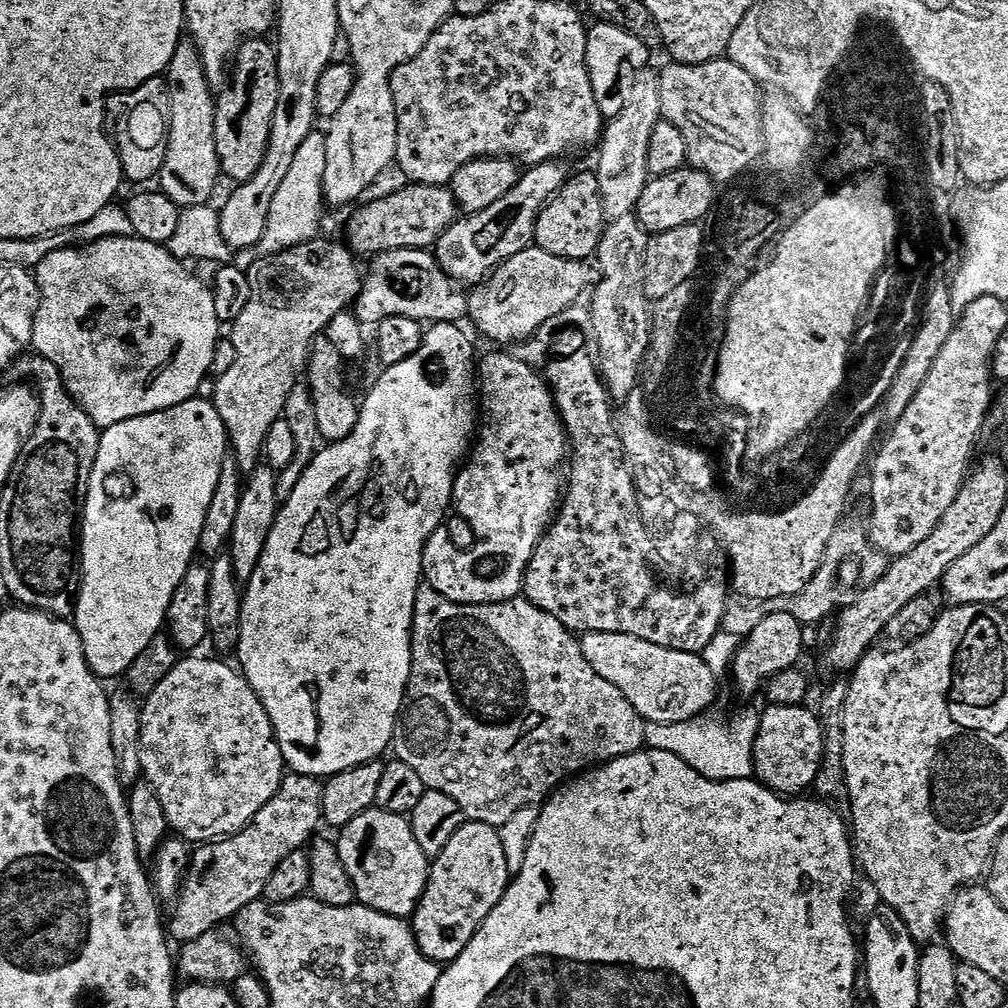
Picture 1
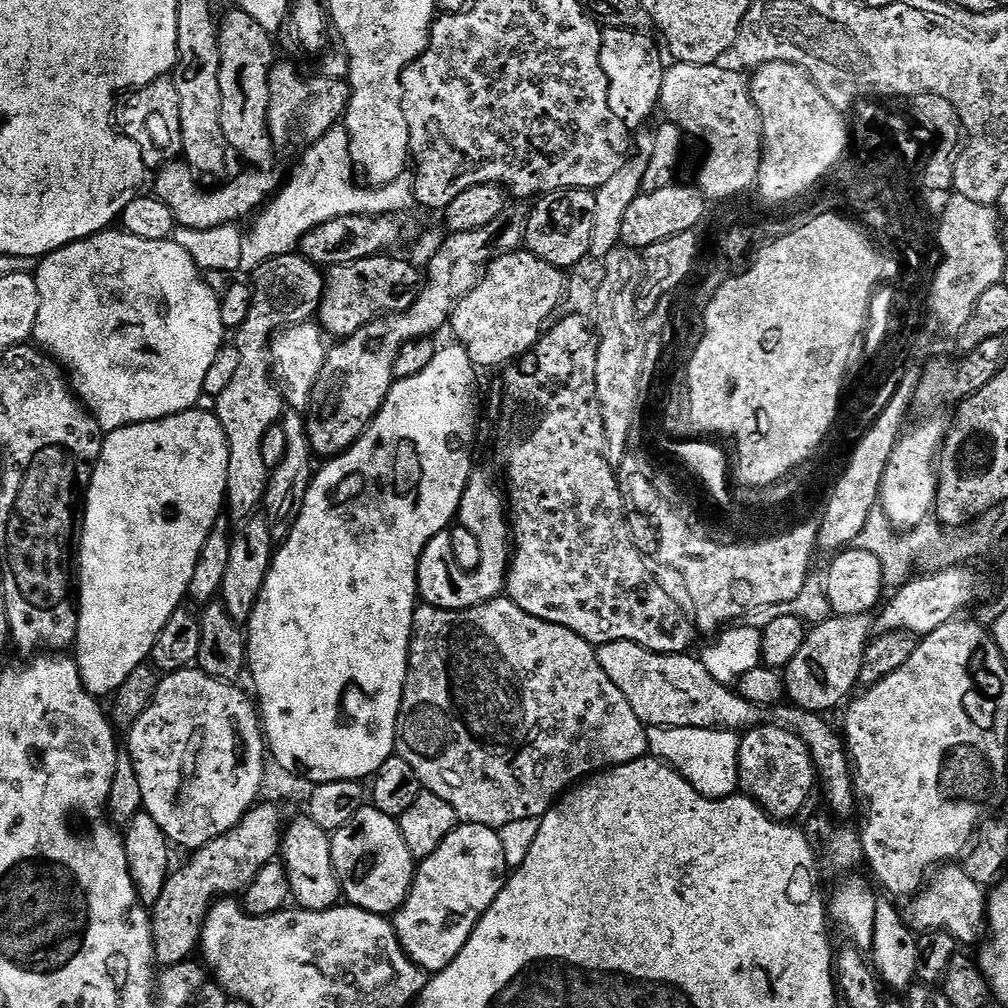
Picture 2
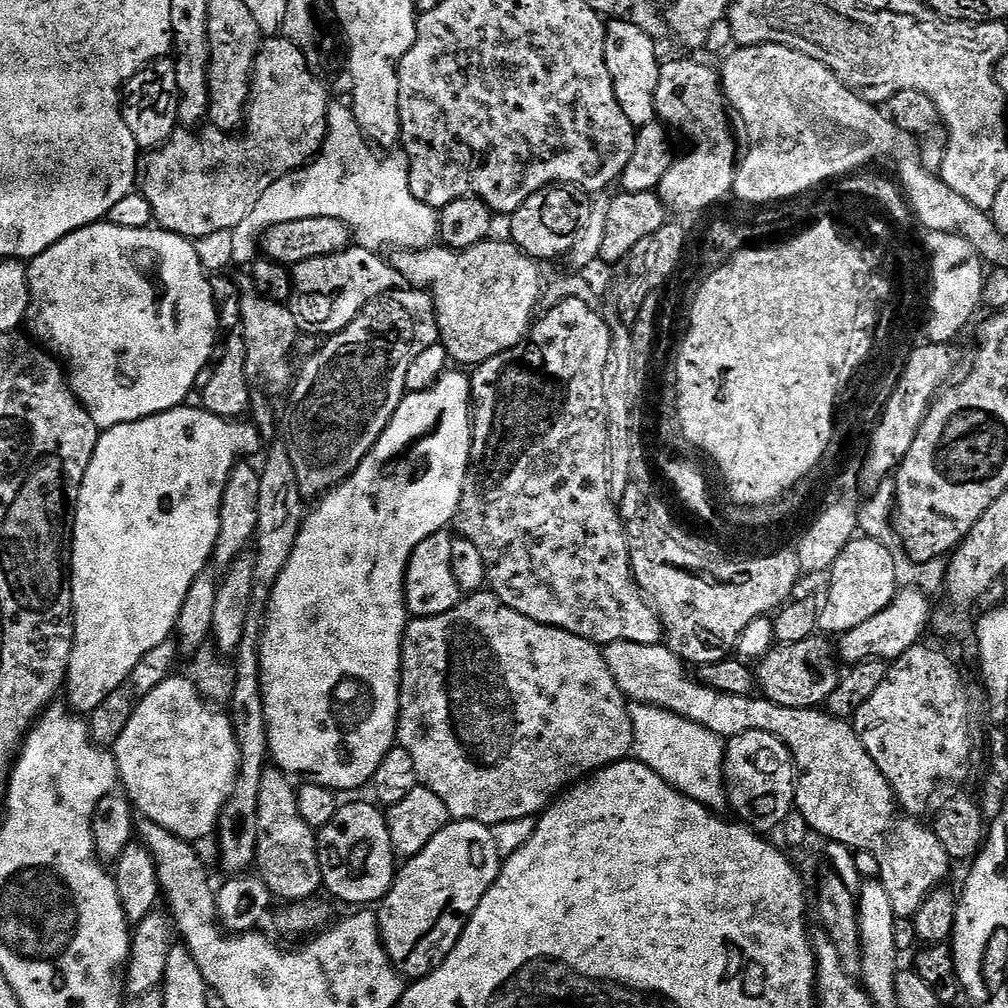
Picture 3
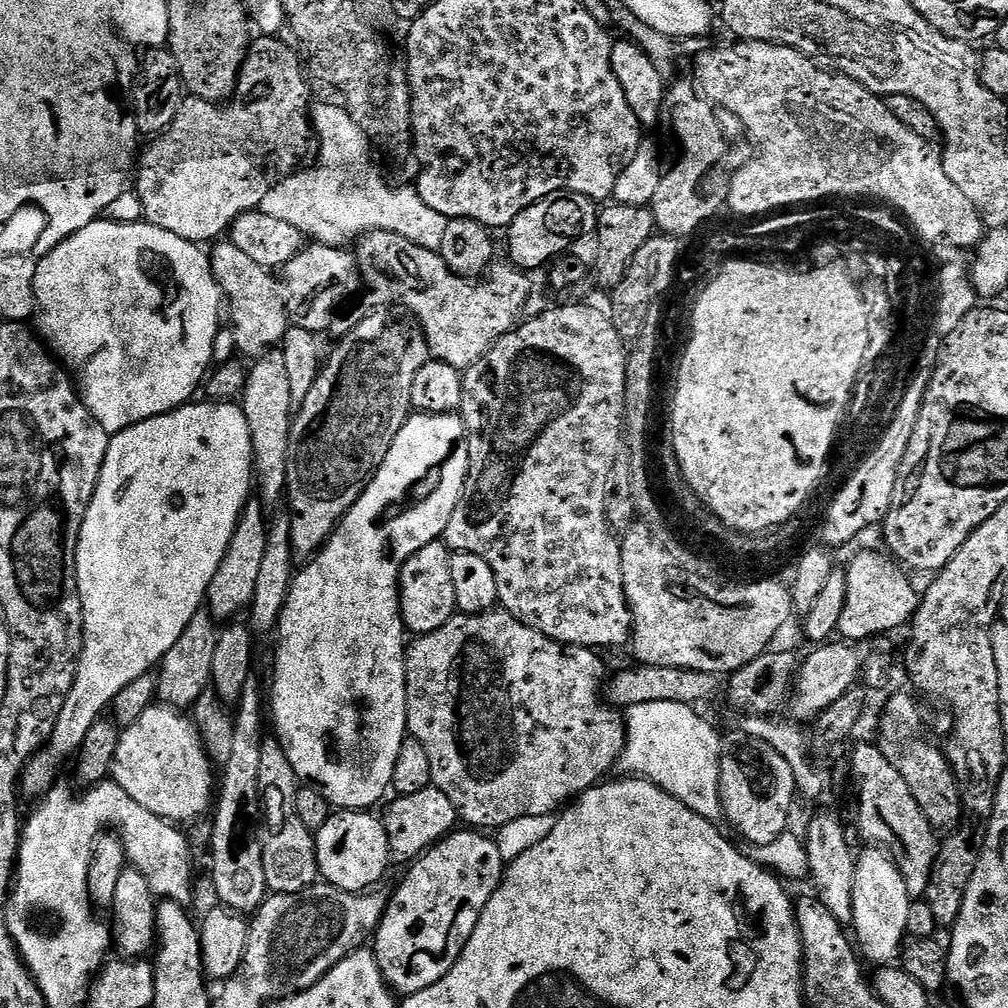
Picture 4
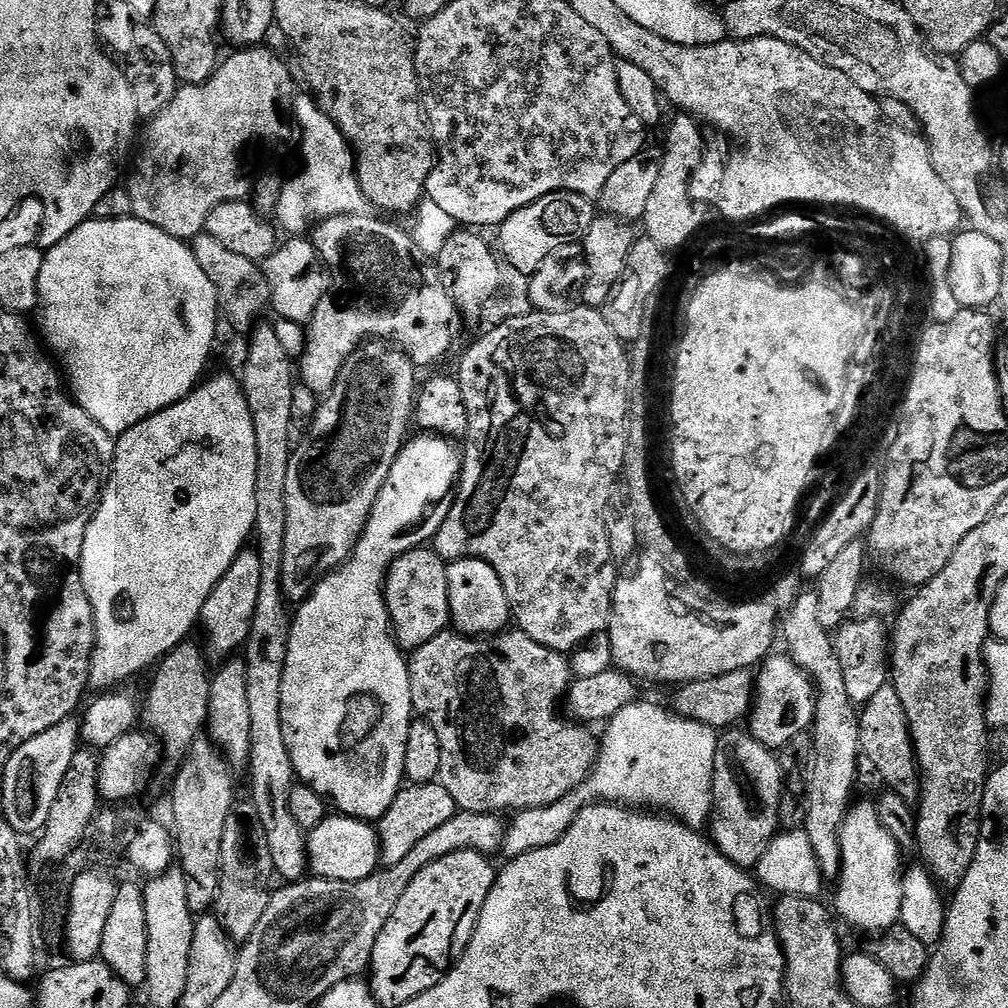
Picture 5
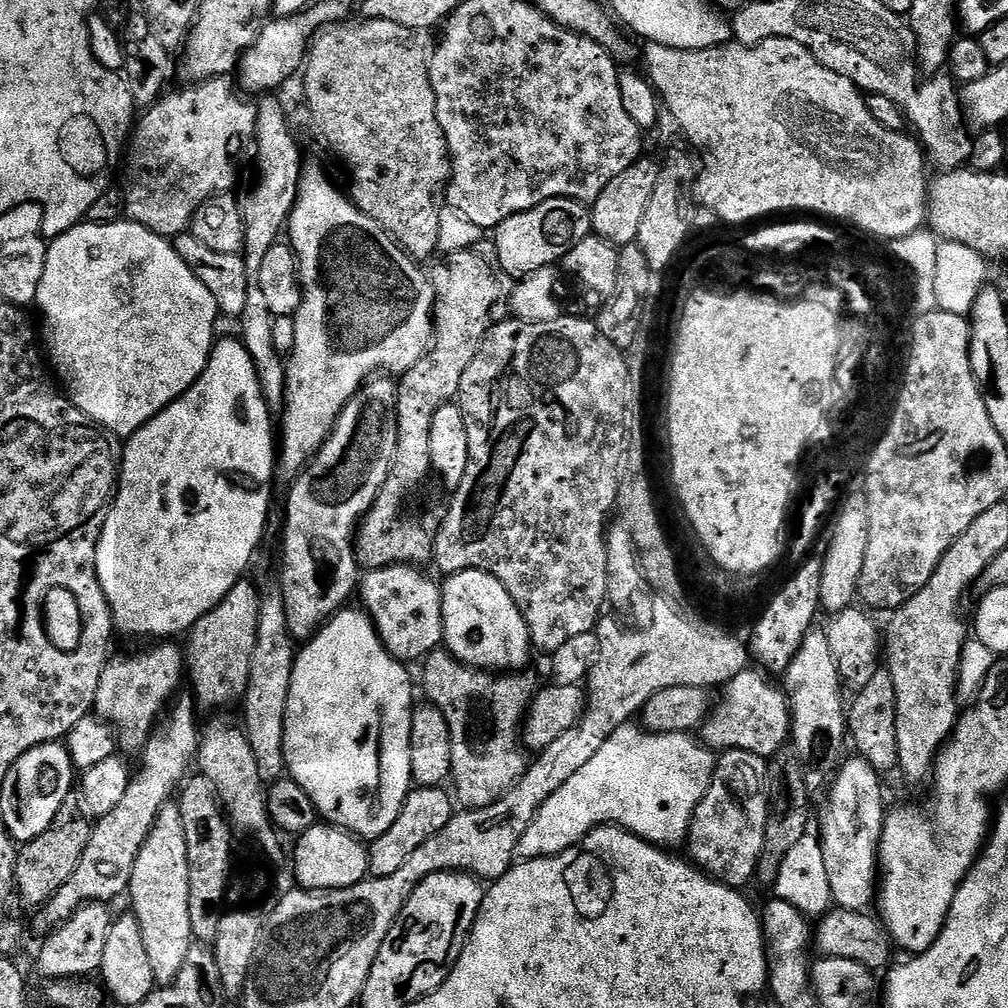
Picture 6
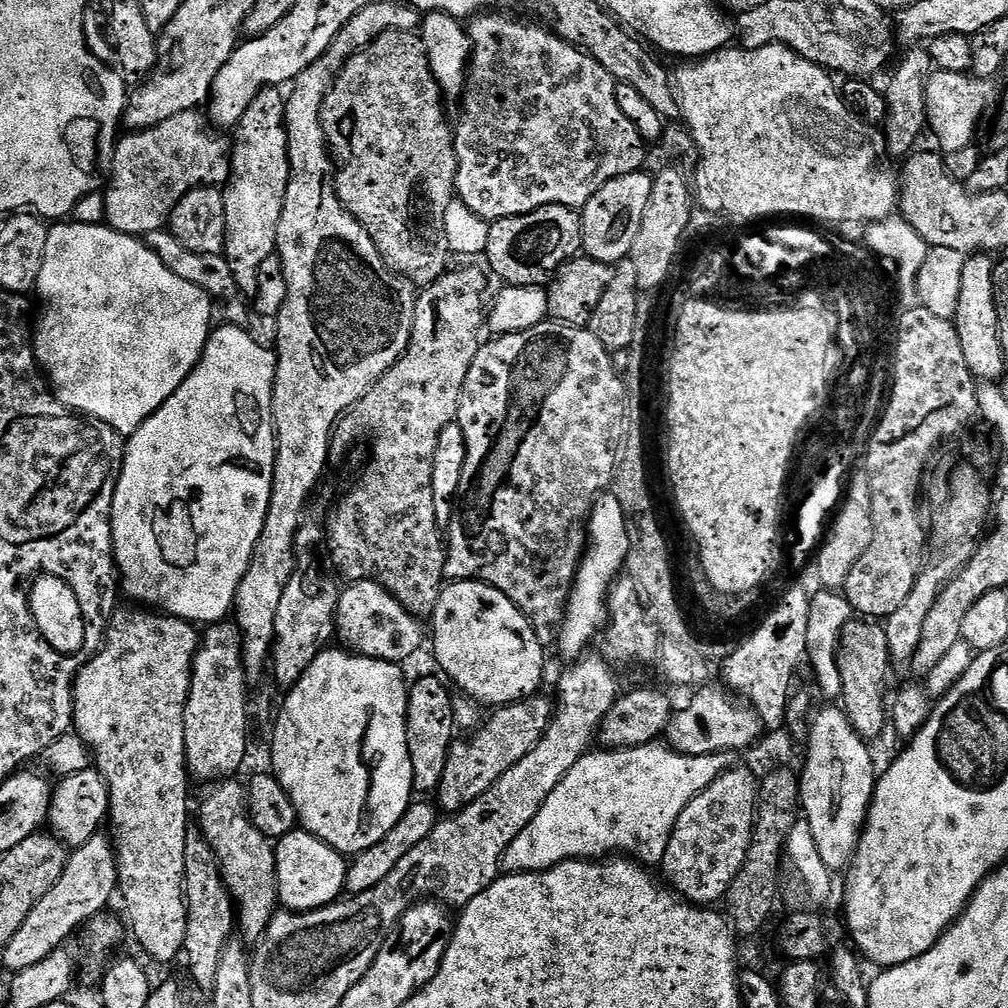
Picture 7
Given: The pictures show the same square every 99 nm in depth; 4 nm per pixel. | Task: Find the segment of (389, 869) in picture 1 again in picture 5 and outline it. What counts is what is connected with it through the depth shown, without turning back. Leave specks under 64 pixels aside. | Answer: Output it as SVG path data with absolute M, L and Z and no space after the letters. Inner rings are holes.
M329 814L308 838L308 867L313 877L321 880L358 882L373 876L381 867L380 838L367 820L359 820L343 814Z

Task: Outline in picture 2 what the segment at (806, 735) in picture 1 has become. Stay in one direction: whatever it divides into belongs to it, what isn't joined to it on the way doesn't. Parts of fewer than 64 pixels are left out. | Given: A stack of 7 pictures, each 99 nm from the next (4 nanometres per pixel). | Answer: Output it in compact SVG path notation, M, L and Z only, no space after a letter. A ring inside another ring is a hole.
M771 722L763 726L757 726L755 728L747 729L747 731L745 731L743 735L741 735L740 757L738 758L738 766L740 767L740 788L742 789L743 795L751 796L752 799L755 800L756 803L759 804L760 807L763 808L764 811L767 812L773 820L782 820L788 822L791 821L793 818L796 818L792 816L798 815L799 812L803 810L804 803L806 803L808 800L808 795L811 794L812 788L814 792L814 785L817 783L816 767L812 765L812 755L810 754L810 750L807 748L807 746L802 742L802 738L800 736L797 736L791 728L786 728Z

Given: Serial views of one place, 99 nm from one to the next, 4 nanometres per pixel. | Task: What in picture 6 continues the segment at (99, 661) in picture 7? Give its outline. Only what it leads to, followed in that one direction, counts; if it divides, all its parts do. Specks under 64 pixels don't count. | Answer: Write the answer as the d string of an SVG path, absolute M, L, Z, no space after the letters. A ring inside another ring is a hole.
M172 642L157 644L160 644L157 648L148 648L133 656L113 655L98 682L95 715L112 725L123 751L125 748L128 752L139 753L143 749L152 737L166 705L181 691L180 679L183 681L186 676L185 653L181 649L179 652ZM169 802L165 804L163 810L158 814L156 824L150 830L150 834L146 838L146 842L142 846L142 850L138 854L138 858L134 862L134 874L130 874L130 882L128 883L127 899L132 899L131 915L136 917L138 926L142 932L142 946L146 948L146 958L150 962L150 970L154 970L154 978L157 985L163 986L172 984L174 978L178 978L178 970L182 970L182 962L186 962L188 952L194 946L194 937L192 927L190 926L190 866L186 862L186 836L182 834L182 818L180 817L180 809L175 803Z

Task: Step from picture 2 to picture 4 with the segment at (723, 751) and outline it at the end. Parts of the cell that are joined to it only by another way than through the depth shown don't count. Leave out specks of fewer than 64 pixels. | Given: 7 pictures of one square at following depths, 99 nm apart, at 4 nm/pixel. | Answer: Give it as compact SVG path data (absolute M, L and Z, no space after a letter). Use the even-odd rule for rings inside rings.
M642 702L642 706L627 709L626 723L628 737L624 743L624 752L620 756L618 765L621 773L632 778L643 778L657 784L666 794L678 798L694 814L702 814L714 825L719 825L724 820L724 807L720 797L720 742L721 733L716 733L702 717L697 709L690 704L678 702Z

